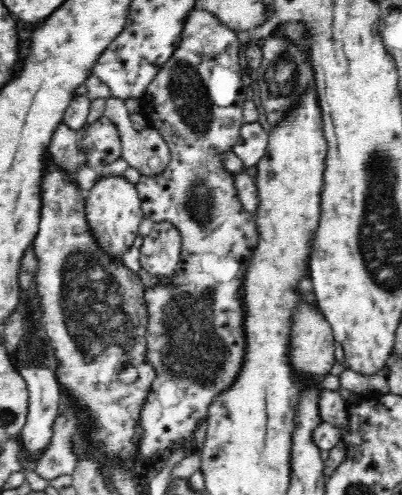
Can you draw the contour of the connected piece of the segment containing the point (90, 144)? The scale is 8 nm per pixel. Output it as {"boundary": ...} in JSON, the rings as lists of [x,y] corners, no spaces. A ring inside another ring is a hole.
{"boundary":[[[105,115],[93,124],[85,123],[79,133],[80,154],[92,167],[100,169],[121,158],[122,146],[117,127]]]}

